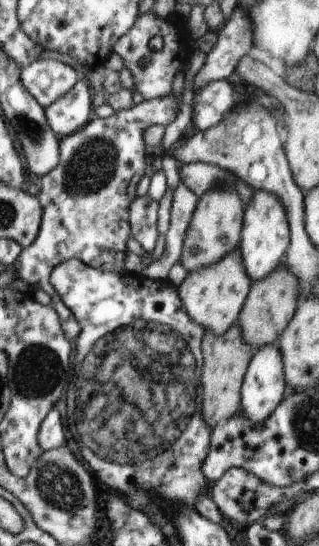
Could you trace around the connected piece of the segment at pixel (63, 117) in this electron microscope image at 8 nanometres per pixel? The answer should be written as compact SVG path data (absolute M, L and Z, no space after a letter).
M79 80L63 98L45 108L49 128L57 136L71 136L89 122L93 94L85 80Z

